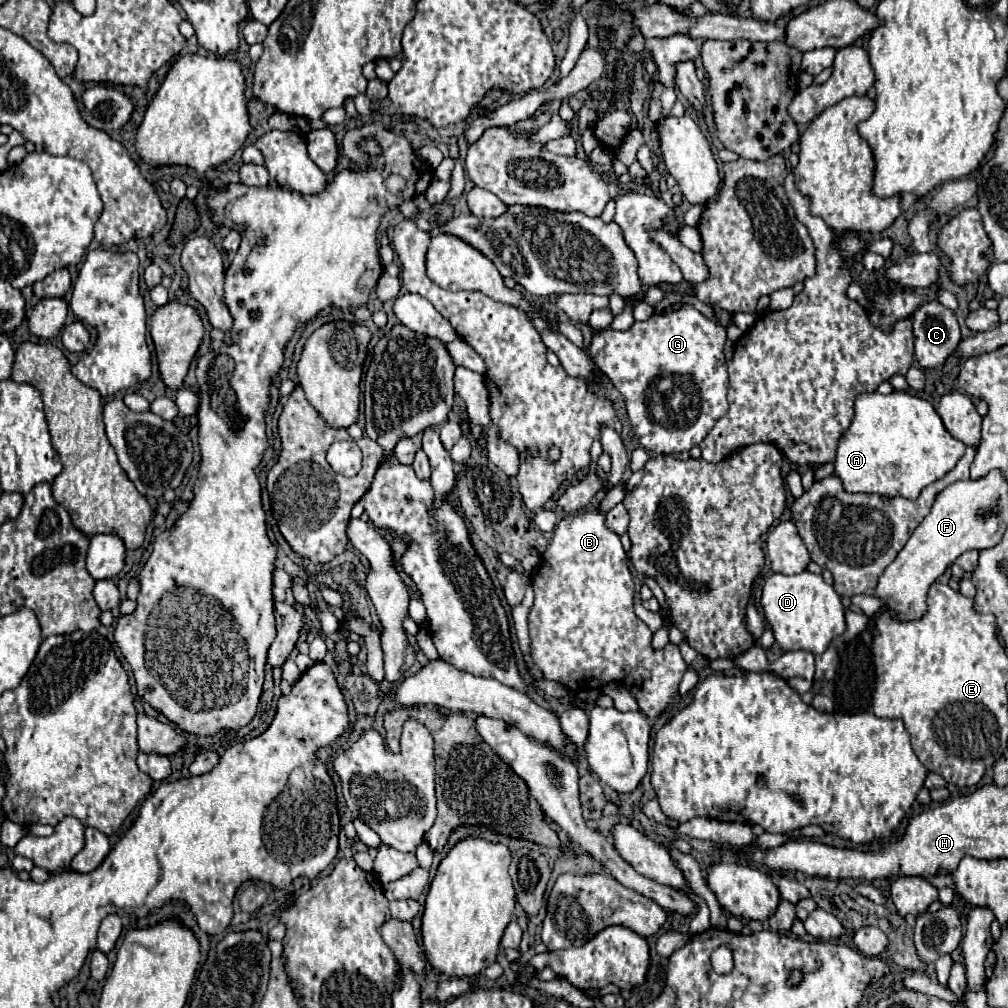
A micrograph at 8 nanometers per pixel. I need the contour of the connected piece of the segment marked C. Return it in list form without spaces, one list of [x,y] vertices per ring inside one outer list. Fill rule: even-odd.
[[[938,300],[924,304],[912,316],[916,360],[922,370],[938,370],[960,344],[956,316]]]

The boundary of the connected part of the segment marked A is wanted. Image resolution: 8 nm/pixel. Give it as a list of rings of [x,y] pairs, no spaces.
[[[864,392],[856,396],[850,428],[838,440],[834,476],[842,480],[846,492],[916,500],[926,486],[956,466],[964,450],[966,446],[948,434],[928,400],[906,392],[892,392],[888,396]]]

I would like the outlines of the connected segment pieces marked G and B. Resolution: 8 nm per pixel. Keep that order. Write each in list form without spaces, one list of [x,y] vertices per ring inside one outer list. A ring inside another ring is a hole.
[[[682,306],[672,314],[654,314],[646,322],[634,322],[634,326],[626,332],[598,332],[590,342],[588,354],[624,396],[628,418],[640,444],[656,454],[680,454],[688,452],[692,446],[698,446],[710,428],[714,428],[714,424],[726,414],[728,374],[726,358],[722,352],[724,342],[724,326],[708,320],[692,306]]]
[[[596,508],[586,510],[586,512],[580,512],[580,514],[568,514],[568,516],[554,528],[554,532],[552,532],[552,542],[550,542],[548,550],[542,554],[542,566],[538,568],[538,572],[534,574],[534,580],[532,580],[532,584],[534,584],[534,594],[536,594],[536,596],[534,596],[534,606],[532,606],[530,614],[528,614],[530,656],[532,656],[532,660],[534,660],[534,666],[542,672],[542,676],[544,676],[546,680],[556,680],[556,682],[564,684],[564,686],[570,688],[570,690],[600,688],[600,686],[604,686],[604,684],[608,684],[608,682],[614,682],[614,680],[624,682],[626,688],[632,692],[632,696],[638,700],[640,710],[642,710],[646,716],[654,718],[654,716],[658,716],[660,712],[664,712],[670,702],[676,702],[676,700],[678,700],[678,684],[680,684],[684,672],[688,670],[688,664],[684,662],[684,658],[682,658],[678,646],[674,646],[672,643],[668,643],[668,646],[664,646],[662,650],[652,650],[652,646],[650,646],[650,642],[652,642],[652,638],[650,638],[652,632],[650,632],[650,628],[648,628],[642,620],[636,618],[634,608],[632,608],[632,606],[634,606],[634,604],[632,604],[632,602],[634,602],[634,580],[632,580],[632,574],[630,574],[630,570],[628,570],[628,566],[626,566],[624,562],[626,562],[626,552],[624,552],[624,548],[622,548],[622,544],[620,544],[620,538],[604,526],[604,516],[600,516],[600,514],[596,512]]]

